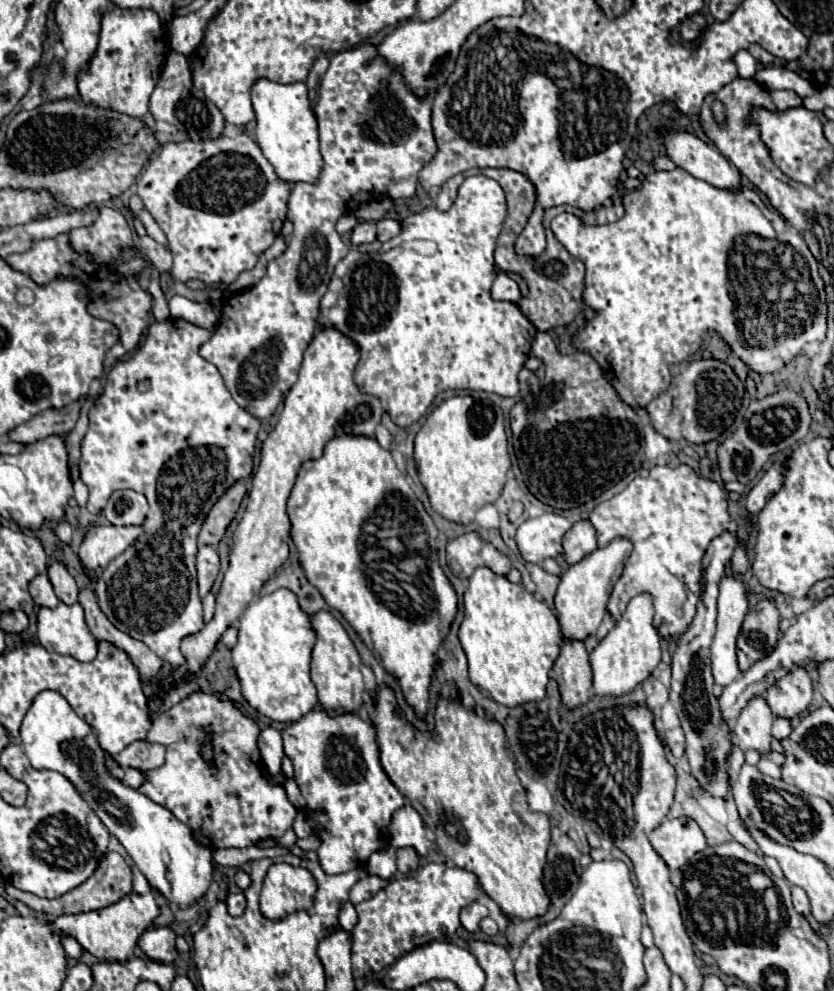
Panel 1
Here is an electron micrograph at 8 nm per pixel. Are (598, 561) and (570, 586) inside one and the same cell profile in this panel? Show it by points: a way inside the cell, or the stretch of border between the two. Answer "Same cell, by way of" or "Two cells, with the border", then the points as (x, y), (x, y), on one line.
Same cell, by way of (581, 571)

